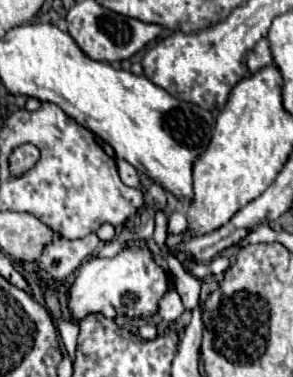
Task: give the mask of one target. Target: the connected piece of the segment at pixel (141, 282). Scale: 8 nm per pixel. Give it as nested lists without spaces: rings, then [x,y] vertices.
[[[126,246],[112,258],[90,258],[70,286],[70,310],[74,318],[84,318],[90,312],[100,312],[108,318],[116,316],[154,316],[160,298],[170,290],[168,272],[156,264],[152,252],[140,246]]]

